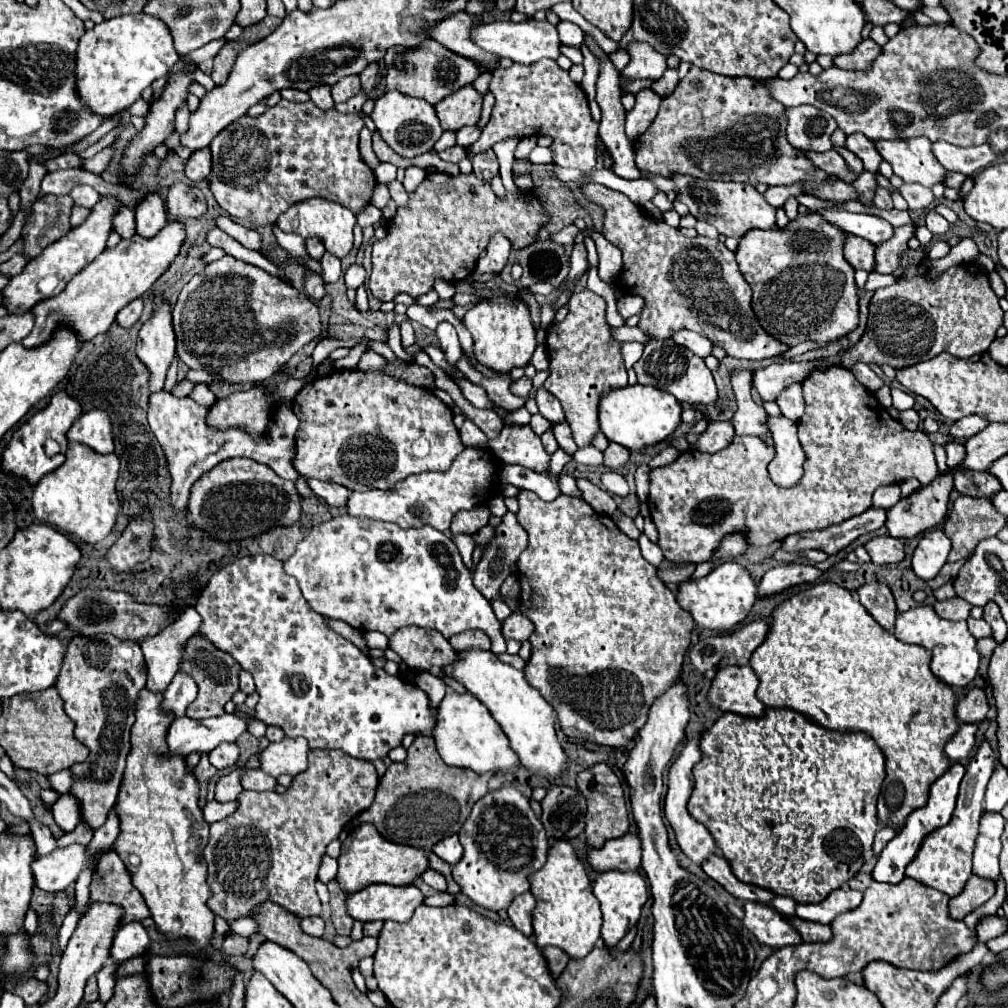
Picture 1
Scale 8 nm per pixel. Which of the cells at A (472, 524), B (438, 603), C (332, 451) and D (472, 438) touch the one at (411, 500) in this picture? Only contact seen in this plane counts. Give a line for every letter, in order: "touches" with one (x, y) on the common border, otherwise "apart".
A: touches (462, 510)
B: touches (394, 523)
C: touches (409, 475)
D: touches (476, 446)

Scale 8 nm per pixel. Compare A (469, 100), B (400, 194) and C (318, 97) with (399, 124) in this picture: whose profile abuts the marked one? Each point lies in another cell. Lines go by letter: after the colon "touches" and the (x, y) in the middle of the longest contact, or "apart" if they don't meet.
A: touches (438, 119)
B: apart
C: apart

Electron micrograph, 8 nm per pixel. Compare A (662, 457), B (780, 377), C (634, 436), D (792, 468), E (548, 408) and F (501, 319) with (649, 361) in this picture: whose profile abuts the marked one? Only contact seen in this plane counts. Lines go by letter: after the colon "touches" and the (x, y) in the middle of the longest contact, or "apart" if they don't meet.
A: apart
B: apart
C: touches (661, 390)
D: apart
E: apart
F: apart

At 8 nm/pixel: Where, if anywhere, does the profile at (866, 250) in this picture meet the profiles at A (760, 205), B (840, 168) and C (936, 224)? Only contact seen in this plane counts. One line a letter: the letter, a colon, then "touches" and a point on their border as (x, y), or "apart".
A: apart
B: apart
C: apart

